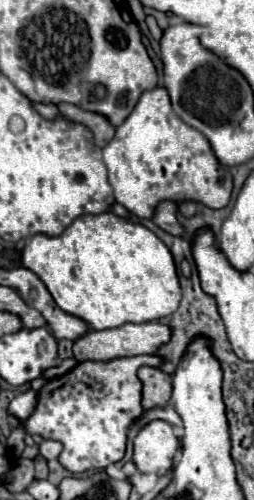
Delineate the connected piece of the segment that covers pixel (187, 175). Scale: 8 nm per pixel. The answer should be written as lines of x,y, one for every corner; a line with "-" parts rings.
155,86
153,90
145,90
133,108
133,112
125,118
121,126
117,126
113,140
101,150
103,162
107,166
109,184
115,192
115,200
123,204
129,212
137,214
139,218
151,218
151,210
155,210
155,202
163,198
171,198
175,202
181,200
195,200
209,208
223,208
231,198
233,180
225,168
219,168
215,162
215,154
211,154
211,144
199,130
187,126
171,108
169,94
163,86

